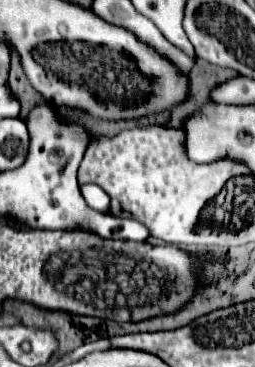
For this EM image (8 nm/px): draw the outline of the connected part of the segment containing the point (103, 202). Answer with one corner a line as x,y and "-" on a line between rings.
84,183
84,185
80,185
80,189
82,189
82,197
86,199
86,203
94,209
98,209
98,211
106,211
108,213
108,205
110,205
110,201
108,201
108,195
104,193
104,189
100,189
98,185
94,185
94,183

